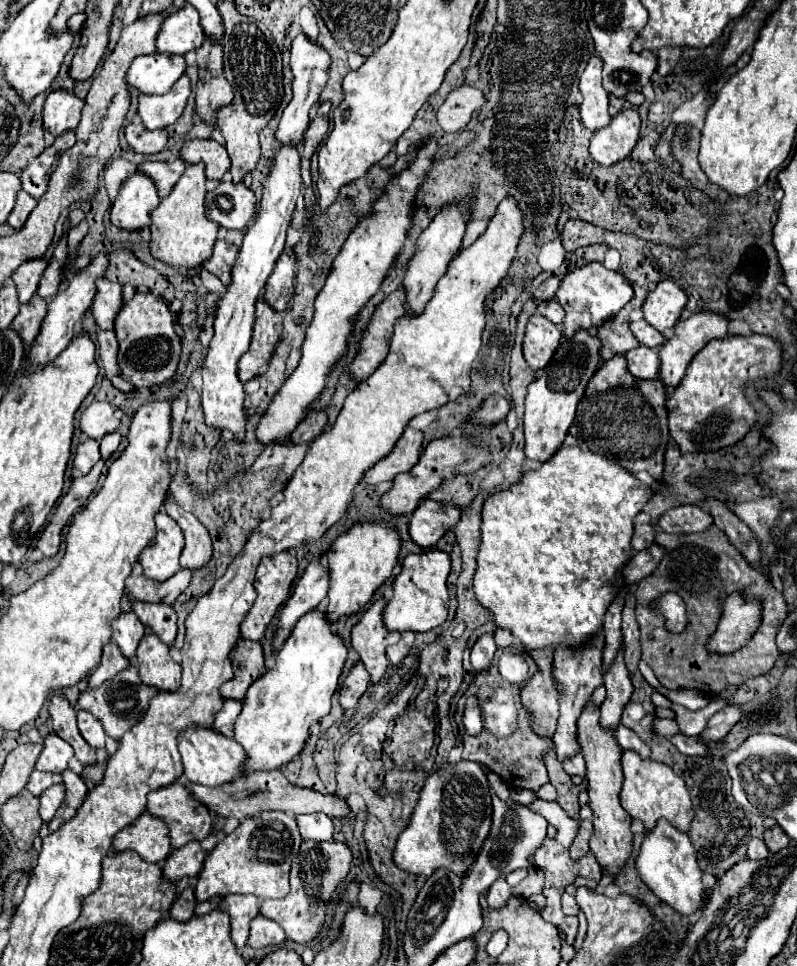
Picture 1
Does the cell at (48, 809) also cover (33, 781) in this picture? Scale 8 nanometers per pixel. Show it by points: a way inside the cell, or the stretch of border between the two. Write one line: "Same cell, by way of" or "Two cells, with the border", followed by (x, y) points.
Two cells, with the border (39, 797), (42, 795), (42, 792), (44, 792), (44, 790), (47, 790), (48, 788), (51, 788), (52, 786), (58, 784), (63, 784)

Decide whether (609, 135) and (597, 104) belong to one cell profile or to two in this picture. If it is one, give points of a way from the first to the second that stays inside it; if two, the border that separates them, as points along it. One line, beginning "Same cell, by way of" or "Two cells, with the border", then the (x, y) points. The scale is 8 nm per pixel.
Two cells, with the border (593, 131), (596, 131), (597, 129), (603, 128), (605, 125), (608, 125), (609, 121), (611, 120), (611, 117)

